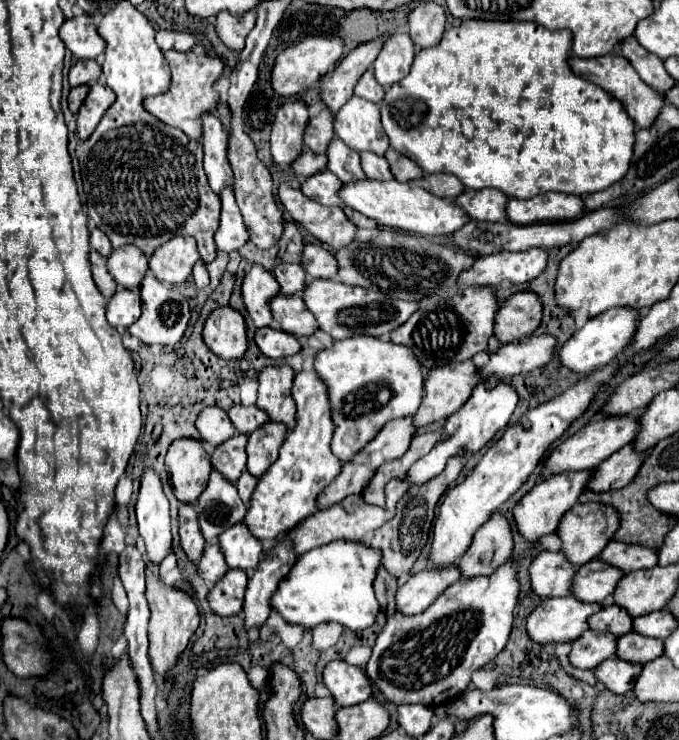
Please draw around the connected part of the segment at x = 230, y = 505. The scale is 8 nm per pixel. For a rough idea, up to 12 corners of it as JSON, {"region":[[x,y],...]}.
{"region":[[212,471],[196,507],[206,539],[240,523],[236,485]]}

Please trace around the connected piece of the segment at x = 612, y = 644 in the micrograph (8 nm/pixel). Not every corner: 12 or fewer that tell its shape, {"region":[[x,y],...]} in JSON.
{"region":[[584,631],[568,653],[572,667],[594,669],[616,651],[610,633]]}

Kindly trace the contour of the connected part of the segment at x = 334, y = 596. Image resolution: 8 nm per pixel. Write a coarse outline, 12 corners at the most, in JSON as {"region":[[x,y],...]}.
{"region":[[334,541],[272,595],[286,623],[354,631],[380,611],[380,551]]}

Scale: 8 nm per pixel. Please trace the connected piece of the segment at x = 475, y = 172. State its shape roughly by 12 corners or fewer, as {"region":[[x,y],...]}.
{"region":[[472,19],[380,103],[424,173],[528,199],[628,171],[570,31]]}

